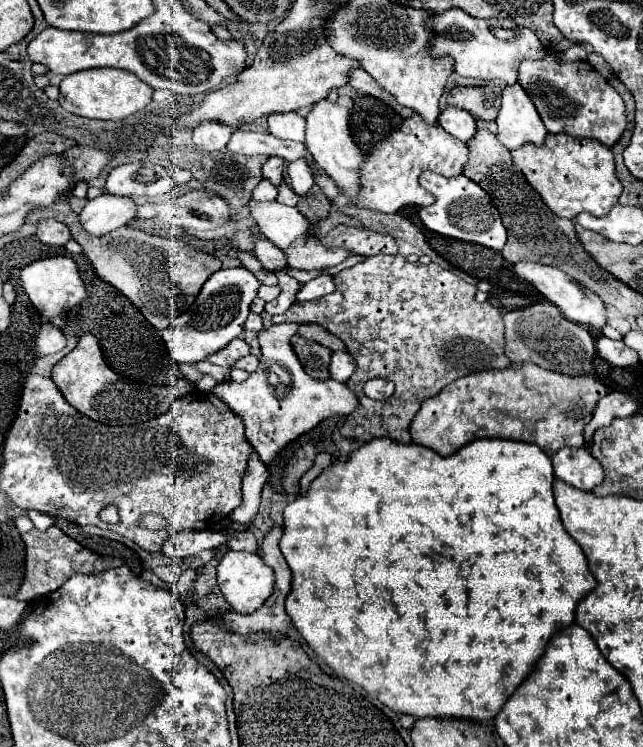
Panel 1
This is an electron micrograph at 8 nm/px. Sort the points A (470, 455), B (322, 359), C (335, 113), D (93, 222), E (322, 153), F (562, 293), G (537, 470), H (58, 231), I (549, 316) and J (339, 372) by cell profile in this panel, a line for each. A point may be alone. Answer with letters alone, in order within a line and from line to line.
A G
B
C E
D
F
H
I
J

